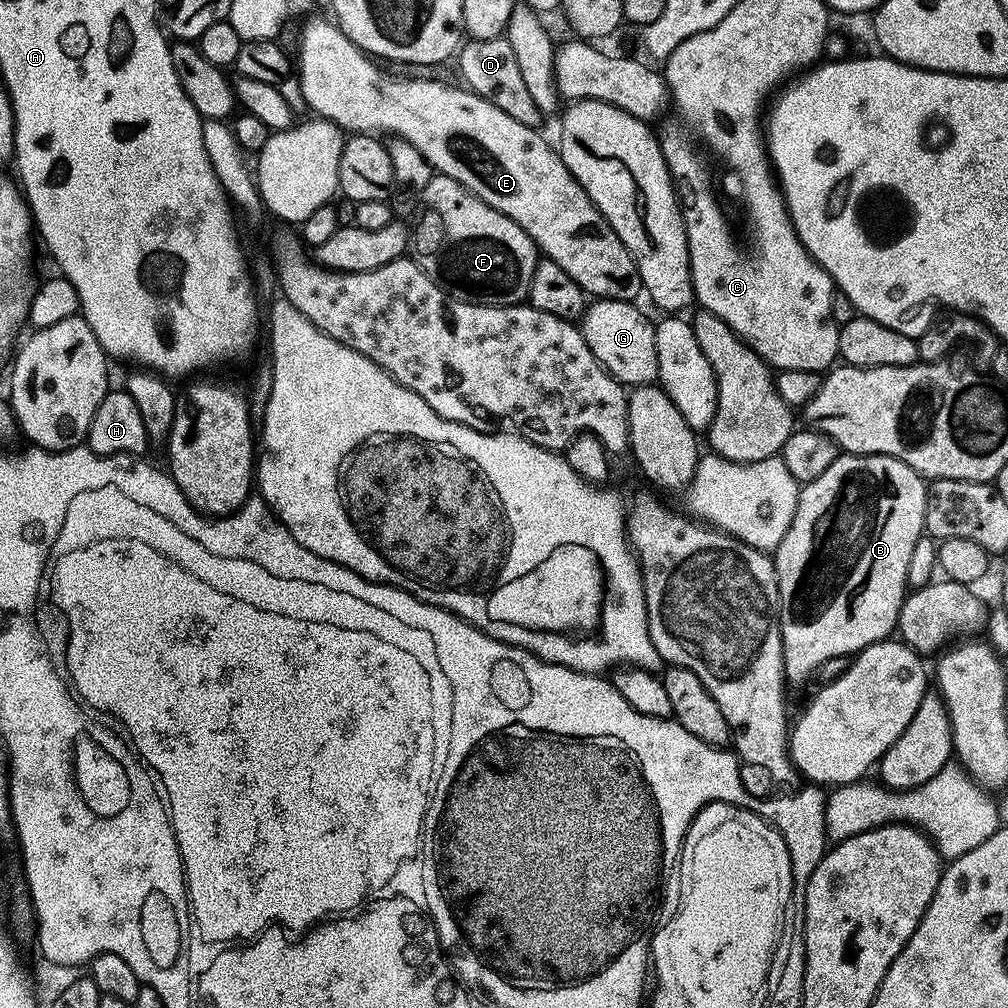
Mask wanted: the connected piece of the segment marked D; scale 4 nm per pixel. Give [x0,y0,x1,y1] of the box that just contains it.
[459,37,542,129]

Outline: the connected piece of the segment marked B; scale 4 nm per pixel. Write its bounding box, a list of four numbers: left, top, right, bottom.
[771,454,928,685]

